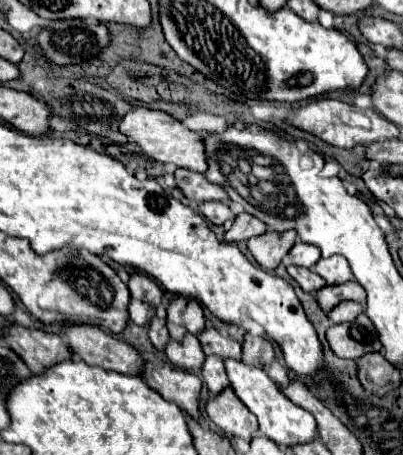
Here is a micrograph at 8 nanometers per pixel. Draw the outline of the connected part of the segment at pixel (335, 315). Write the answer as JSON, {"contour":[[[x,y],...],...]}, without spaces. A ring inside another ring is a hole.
{"contour":[[[345,300],[345,302],[337,304],[331,312],[327,312],[327,316],[329,316],[331,324],[341,324],[341,322],[351,322],[351,320],[355,320],[363,310],[365,310],[363,304]]]}

